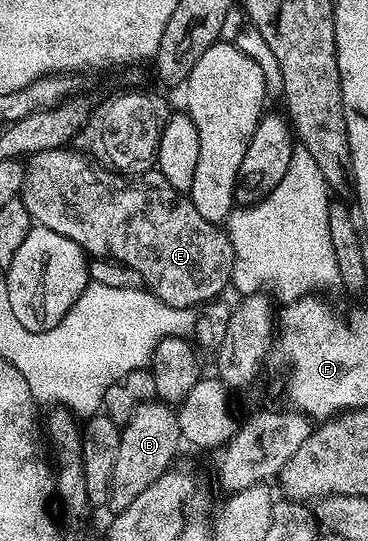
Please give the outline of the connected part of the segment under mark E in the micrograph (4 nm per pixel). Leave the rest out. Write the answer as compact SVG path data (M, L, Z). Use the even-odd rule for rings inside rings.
M75 148L47 150L46 152L33 154L27 159L26 169L24 171L22 198L35 225L45 226L54 232L58 232L62 236L66 236L70 240L74 240L74 244L81 246L81 248L84 249L84 253L93 259L112 259L134 269L134 271L138 272L139 276L141 276L143 289L171 307L195 309L209 301L215 301L218 297L222 296L221 293L225 288L231 285L235 253L231 241L228 238L227 231L222 229L217 223L203 219L198 213L198 208L195 208L192 199L185 193L176 190L174 186L170 184L170 180L166 180L166 176L160 174L159 169L153 168L139 176L128 177L116 173L115 170L108 169L107 166L97 164L93 159L89 158L87 154L82 154Z

